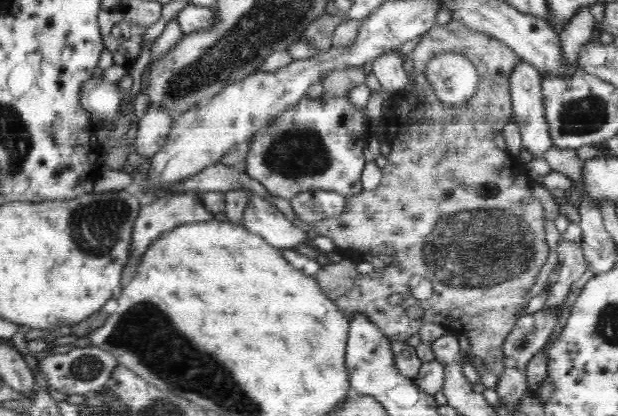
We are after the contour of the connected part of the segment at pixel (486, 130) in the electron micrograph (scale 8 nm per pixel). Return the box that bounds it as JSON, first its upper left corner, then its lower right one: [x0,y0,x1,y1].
[311,20,549,377]

